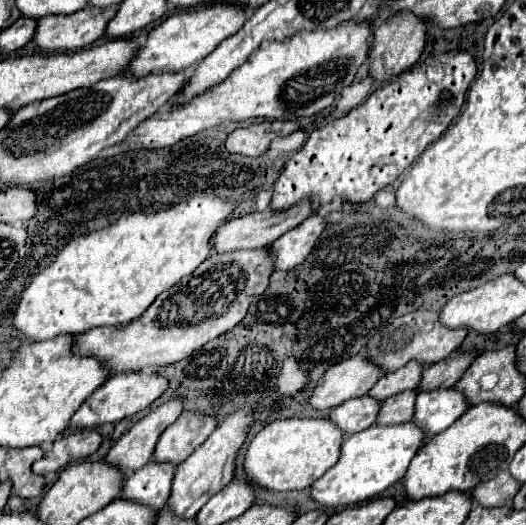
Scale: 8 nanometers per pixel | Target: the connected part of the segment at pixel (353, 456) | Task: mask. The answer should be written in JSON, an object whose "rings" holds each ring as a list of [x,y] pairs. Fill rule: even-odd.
{"rings":[[[413,423],[389,427],[371,425],[365,431],[349,435],[341,445],[339,461],[323,477],[319,477],[319,481],[313,481],[311,499],[323,507],[341,507],[379,495],[405,475],[407,465],[423,445],[423,439],[423,431]]]}

